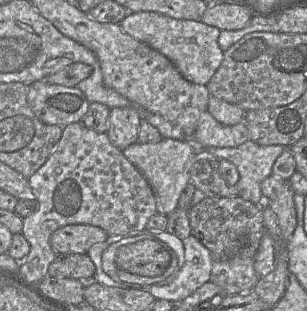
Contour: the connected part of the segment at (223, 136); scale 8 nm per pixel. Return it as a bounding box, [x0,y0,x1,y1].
[193,111,249,149]

